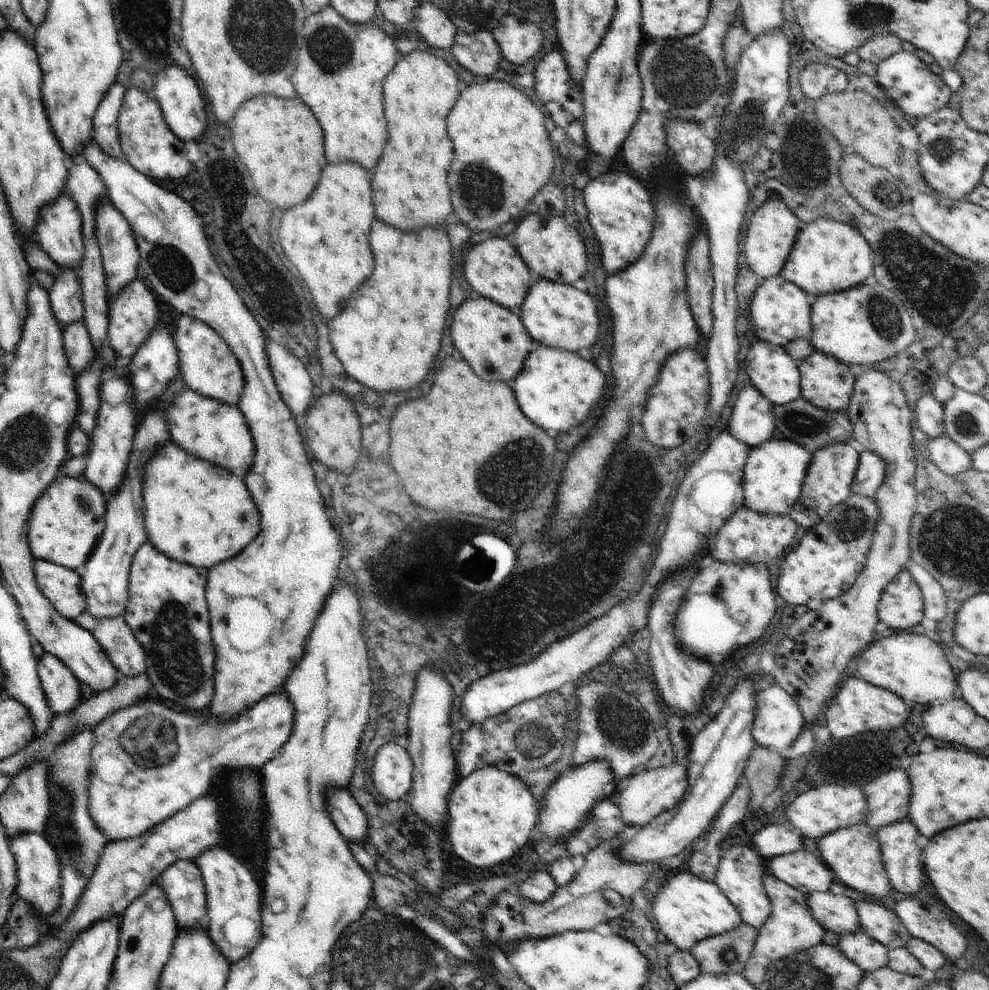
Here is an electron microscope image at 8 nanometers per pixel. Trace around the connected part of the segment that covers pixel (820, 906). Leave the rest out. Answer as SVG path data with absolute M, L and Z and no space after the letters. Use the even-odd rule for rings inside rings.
M838 889L815 892L807 896L808 908L814 920L840 937L860 931L854 899L841 895Z

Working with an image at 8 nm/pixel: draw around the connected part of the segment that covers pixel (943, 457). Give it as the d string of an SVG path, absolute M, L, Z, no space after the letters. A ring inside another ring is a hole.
M942 435L929 445L931 462L946 474L962 474L973 467L971 455L948 436Z

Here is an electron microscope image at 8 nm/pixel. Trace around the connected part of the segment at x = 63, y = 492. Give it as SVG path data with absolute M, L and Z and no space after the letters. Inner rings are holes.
M76 478L54 480L32 508L28 541L34 559L46 560L81 571L91 558L100 534L104 532L106 500L98 488ZM64 498L64 500L62 500Z

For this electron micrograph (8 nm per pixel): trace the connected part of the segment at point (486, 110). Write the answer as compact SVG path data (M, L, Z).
M498 80L468 85L448 114L448 136L454 144L454 160L448 174L452 190L452 204L458 218L474 232L493 231L512 218L520 218L522 210L552 180L554 154L550 135L544 127L544 113L526 98L526 91L518 86Z

